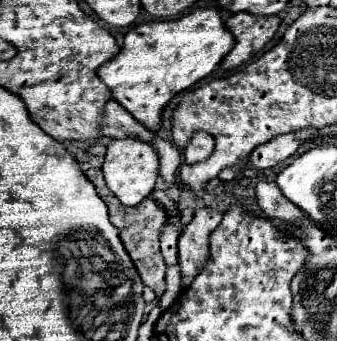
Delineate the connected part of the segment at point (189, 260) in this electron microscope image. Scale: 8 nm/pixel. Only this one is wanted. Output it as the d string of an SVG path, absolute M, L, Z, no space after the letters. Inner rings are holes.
M202 207L194 213L194 219L182 229L180 239L178 239L178 265L182 271L184 289L204 269L204 265L210 257L208 239L220 221L222 221L220 211Z

